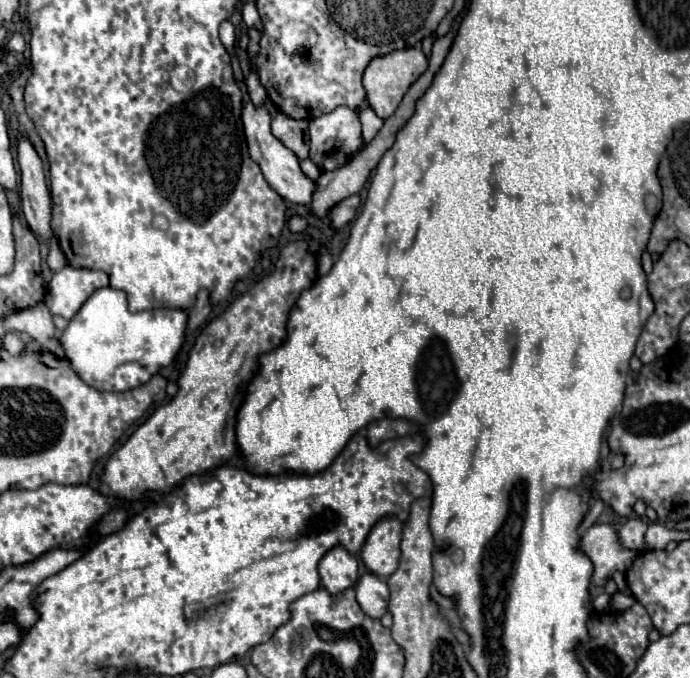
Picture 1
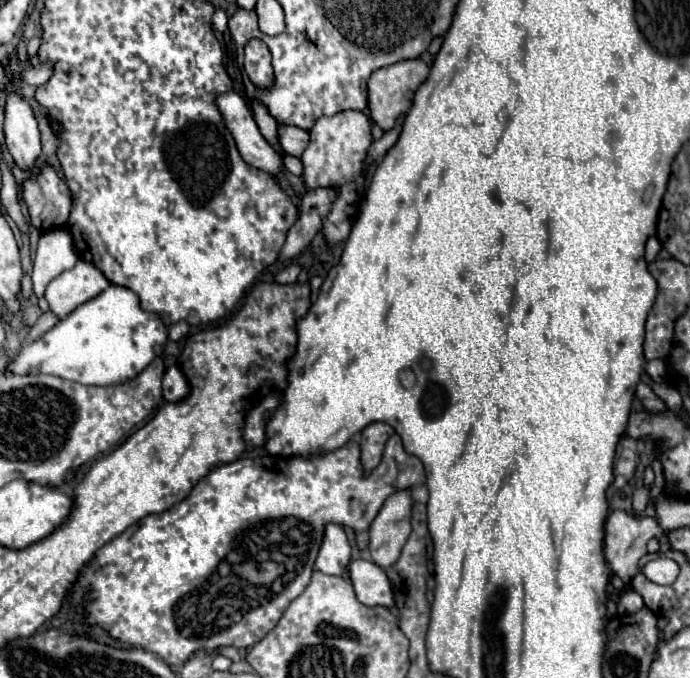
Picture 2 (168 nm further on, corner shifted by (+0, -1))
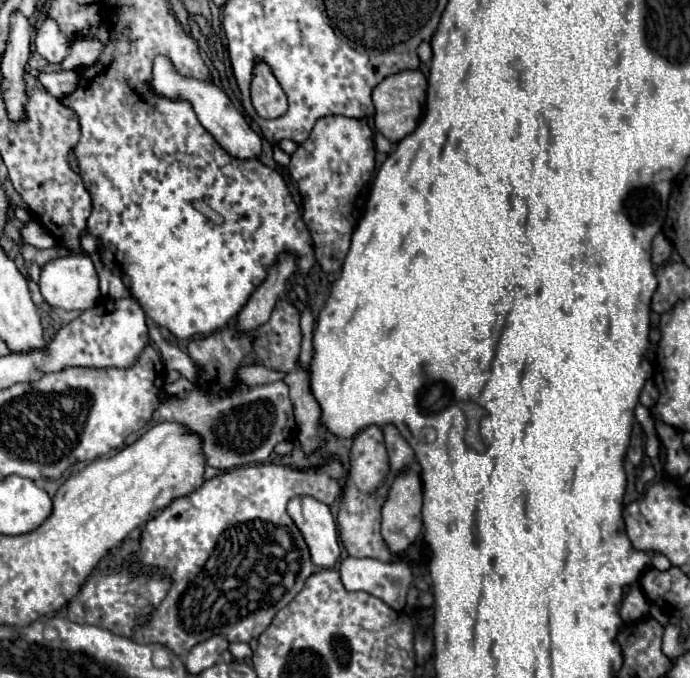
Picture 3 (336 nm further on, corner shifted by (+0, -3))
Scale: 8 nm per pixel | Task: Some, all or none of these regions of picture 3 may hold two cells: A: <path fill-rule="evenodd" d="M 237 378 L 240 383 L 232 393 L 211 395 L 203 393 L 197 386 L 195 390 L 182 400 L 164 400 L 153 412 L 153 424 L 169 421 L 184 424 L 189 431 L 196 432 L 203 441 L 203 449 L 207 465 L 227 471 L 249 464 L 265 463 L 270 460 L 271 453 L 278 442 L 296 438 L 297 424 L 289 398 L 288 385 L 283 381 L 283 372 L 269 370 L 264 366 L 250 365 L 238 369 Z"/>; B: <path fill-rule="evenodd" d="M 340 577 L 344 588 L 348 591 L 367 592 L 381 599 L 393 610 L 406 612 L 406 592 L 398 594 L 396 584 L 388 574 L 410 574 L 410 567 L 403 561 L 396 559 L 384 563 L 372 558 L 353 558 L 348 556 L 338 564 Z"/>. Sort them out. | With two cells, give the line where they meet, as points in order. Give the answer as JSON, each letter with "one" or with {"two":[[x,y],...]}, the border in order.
{"A":{"two":[[282,381],[276,380],[249,386],[242,382],[240,384]]},"B":"one"}

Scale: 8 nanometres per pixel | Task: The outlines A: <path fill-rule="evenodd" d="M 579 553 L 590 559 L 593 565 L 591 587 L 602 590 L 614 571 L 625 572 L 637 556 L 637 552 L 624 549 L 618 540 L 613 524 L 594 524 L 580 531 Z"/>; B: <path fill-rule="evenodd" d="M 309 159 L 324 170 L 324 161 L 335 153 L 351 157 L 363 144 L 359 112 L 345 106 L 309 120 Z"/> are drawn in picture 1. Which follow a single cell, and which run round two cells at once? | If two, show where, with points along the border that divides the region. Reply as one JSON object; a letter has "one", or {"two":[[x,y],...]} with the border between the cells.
{"A":"one","B":"one"}

